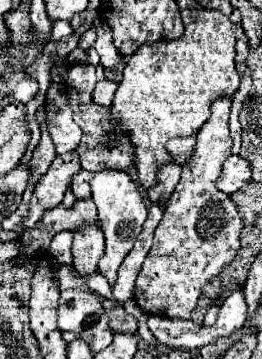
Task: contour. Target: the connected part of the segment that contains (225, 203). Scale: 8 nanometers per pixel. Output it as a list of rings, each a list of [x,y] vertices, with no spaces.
[[[229,98],[213,102],[211,118],[197,132],[195,150],[185,162],[181,180],[165,204],[163,220],[155,230],[153,248],[137,274],[133,300],[149,316],[189,320],[191,312],[197,308],[203,286],[219,276],[241,248],[243,220],[231,196],[223,194],[215,186],[221,176],[223,162],[231,156],[233,140],[227,126],[229,108]]]

